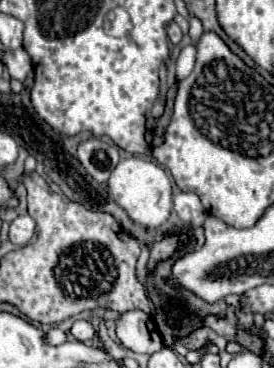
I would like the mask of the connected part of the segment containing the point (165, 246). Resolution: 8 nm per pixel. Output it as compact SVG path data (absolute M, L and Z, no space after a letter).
M167 236L167 238L159 240L159 242L155 242L155 244L153 244L153 252L151 252L151 258L149 258L147 268L153 270L153 264L155 264L157 260L169 258L177 248L179 248L179 238L177 238L177 236Z

